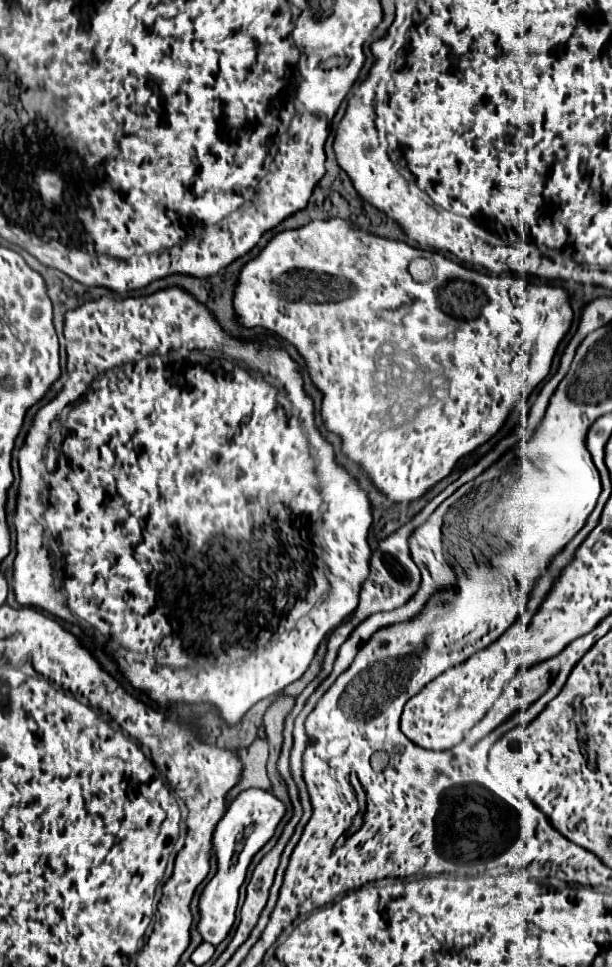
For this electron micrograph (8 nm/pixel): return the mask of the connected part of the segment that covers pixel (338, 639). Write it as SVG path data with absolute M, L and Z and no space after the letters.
M438 496L432 498L408 524L404 524L402 528L398 528L396 532L392 532L390 536L386 536L384 540L378 542L378 546L376 546L376 550L372 552L372 558L370 558L370 574L368 574L368 580L362 584L362 590L360 590L360 596L358 596L360 602L358 602L354 614L352 614L346 622L342 622L342 626L338 626L338 628L330 634L328 644L326 644L326 654L324 654L324 660L322 660L322 670L320 670L320 674L308 684L308 688L316 688L316 686L330 674L340 644L350 636L350 632L358 626L358 622L362 622L362 620L368 618L370 614L376 614L378 608L398 608L398 606L402 606L402 604L404 604L406 600L410 600L410 596L418 590L418 586L420 586L420 570L416 568L416 564L414 564L412 558L410 558L408 542L406 542L406 540L408 540L410 532L412 532L418 524L422 524L422 522L428 518L428 514L434 512L434 508L438 508Z

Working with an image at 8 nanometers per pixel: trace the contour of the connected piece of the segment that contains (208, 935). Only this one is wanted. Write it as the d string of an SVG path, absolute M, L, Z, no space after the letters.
M248 788L242 790L228 806L224 818L218 822L212 838L213 851L218 860L218 870L214 878L204 886L198 910L200 910L200 920L198 920L198 932L202 938L214 946L218 946L226 934L230 932L234 924L234 914L238 906L238 890L246 878L248 864L252 856L272 838L280 818L284 816L284 804L274 798L270 792L260 790L260 788Z

